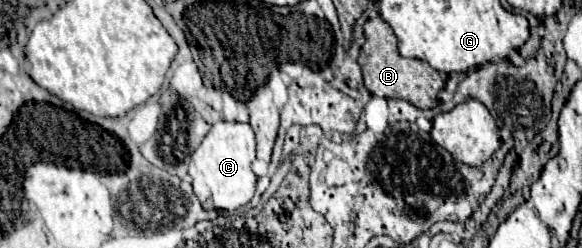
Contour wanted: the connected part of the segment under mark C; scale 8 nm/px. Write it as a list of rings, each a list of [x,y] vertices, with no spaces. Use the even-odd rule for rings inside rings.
[[[219,121],[211,127],[199,149],[193,153],[189,163],[189,175],[193,177],[193,191],[201,201],[203,209],[223,209],[223,211],[237,211],[239,207],[247,205],[255,195],[257,177],[251,171],[251,163],[255,161],[255,133],[247,123],[229,123]]]

